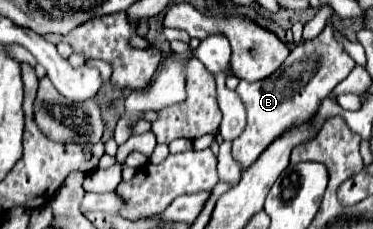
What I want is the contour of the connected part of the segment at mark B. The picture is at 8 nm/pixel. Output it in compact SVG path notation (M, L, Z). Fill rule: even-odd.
M327 25L315 39L301 41L297 47L293 47L285 63L267 79L255 83L241 81L235 91L241 95L243 105L247 109L247 127L237 139L231 141L233 145L231 153L235 155L235 161L253 163L275 137L311 117L319 101L327 97L335 89L335 85L349 75L353 67L355 61L347 55L343 45L335 41L333 29L331 25ZM299 79L301 79L301 91L299 91Z

